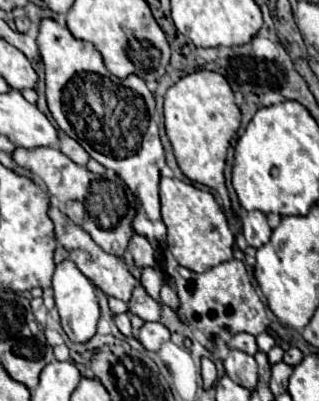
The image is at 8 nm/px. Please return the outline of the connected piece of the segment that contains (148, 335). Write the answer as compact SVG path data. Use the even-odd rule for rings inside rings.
M145 322L145 326L139 330L139 342L147 350L159 350L163 342L169 340L169 330L161 322Z

